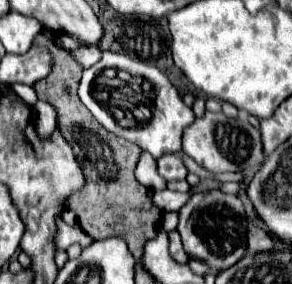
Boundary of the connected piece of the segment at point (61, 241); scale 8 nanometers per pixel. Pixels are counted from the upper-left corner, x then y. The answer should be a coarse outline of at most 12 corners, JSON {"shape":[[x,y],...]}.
{"shape":[[58,224],[56,246],[66,250],[80,242],[82,248],[92,242],[78,226]]}

